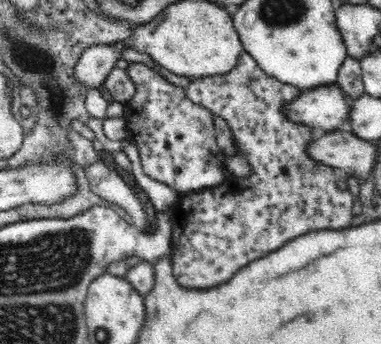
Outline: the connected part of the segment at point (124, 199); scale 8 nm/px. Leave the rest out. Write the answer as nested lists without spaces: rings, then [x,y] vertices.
[[[97,159],[89,164],[89,167],[83,169],[83,174],[85,174],[85,178],[87,178],[87,183],[89,183],[91,192],[95,193],[99,199],[110,202],[111,205],[117,204],[119,207],[122,207],[132,217],[133,226],[136,226],[143,232],[149,232],[149,230],[146,230],[147,216],[145,215],[143,206],[141,206],[141,202],[139,202],[139,199],[135,196],[135,193],[131,190],[131,187],[125,183],[125,181],[114,169],[112,170],[107,167],[107,165],[103,164],[101,160]]]

